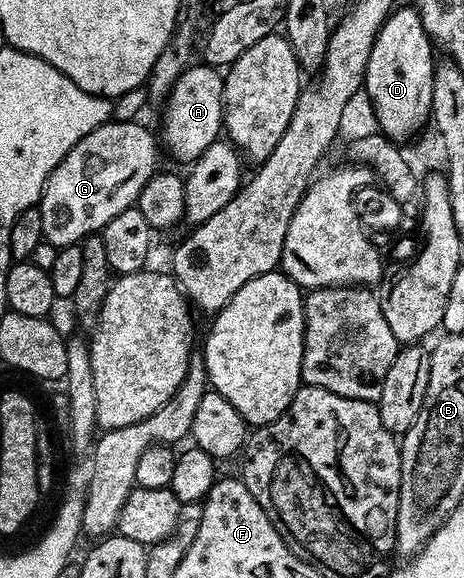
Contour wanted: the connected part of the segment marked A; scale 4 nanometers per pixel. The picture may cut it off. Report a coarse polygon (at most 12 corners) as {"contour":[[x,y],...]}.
{"contour":[[191,64],[162,107],[164,147],[190,164],[223,130],[223,79]]}

